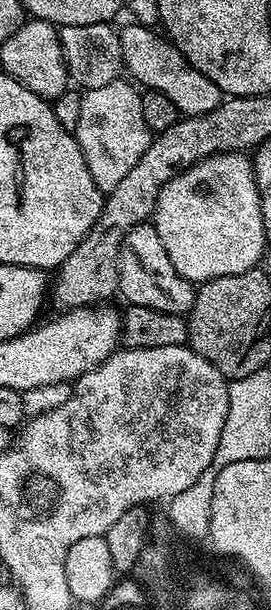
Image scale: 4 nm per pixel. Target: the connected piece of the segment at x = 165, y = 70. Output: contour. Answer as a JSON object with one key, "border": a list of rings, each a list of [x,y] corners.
{"border":[[[134,21],[128,24],[127,28],[119,31],[123,65],[126,74],[131,74],[130,78],[140,88],[165,93],[165,97],[169,97],[169,101],[177,105],[179,114],[183,117],[204,115],[219,107],[225,96],[217,85],[213,85],[213,81],[209,81],[209,77],[205,77],[205,73],[201,73],[191,63],[188,63],[186,57],[162,34],[154,35],[151,32],[154,30],[150,26]]]}

